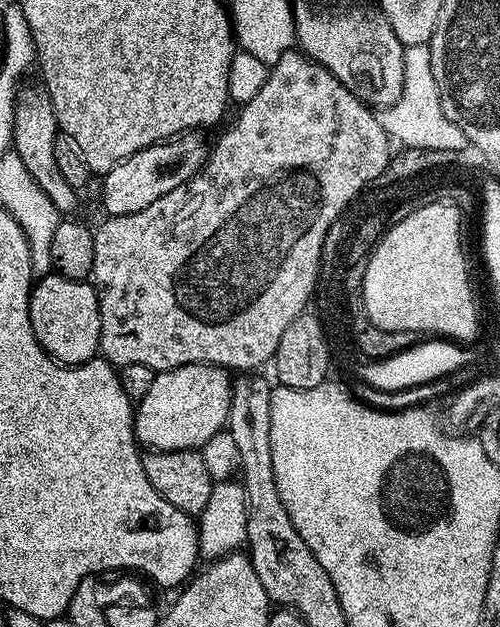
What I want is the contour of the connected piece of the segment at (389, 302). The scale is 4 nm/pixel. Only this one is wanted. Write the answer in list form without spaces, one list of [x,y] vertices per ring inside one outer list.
[[[444,201],[431,202],[427,206],[419,207],[412,211],[401,222],[395,223],[381,238],[381,242],[373,248],[373,253],[367,263],[367,271],[363,279],[364,310],[370,320],[381,329],[387,331],[415,331],[422,335],[440,335],[445,339],[452,339],[457,343],[469,343],[469,340],[477,333],[477,305],[473,302],[473,289],[469,286],[469,269],[465,266],[465,253],[461,250],[461,216],[462,210],[455,204]]]

